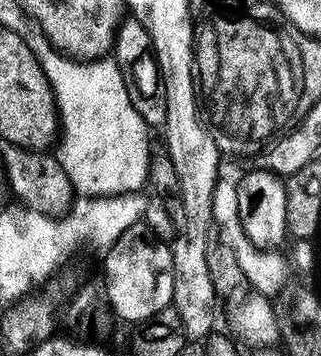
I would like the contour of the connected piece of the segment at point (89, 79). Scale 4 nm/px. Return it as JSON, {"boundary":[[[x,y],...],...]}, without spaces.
{"boundary":[[[48,40],[33,46],[35,56],[57,93],[63,137],[59,142],[59,161],[81,198],[114,198],[146,189],[150,181],[148,122],[135,112],[123,72],[113,60],[78,62],[66,58]]]}

